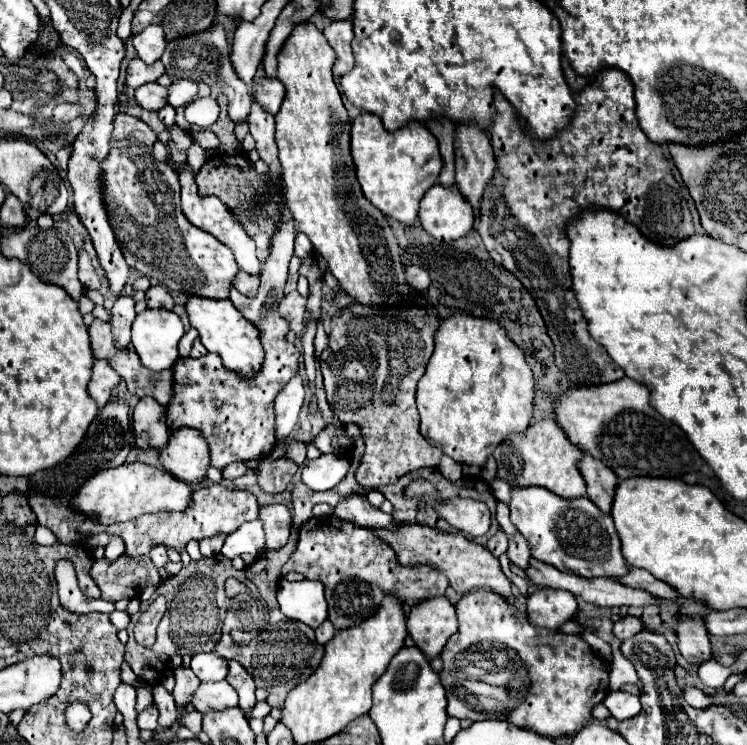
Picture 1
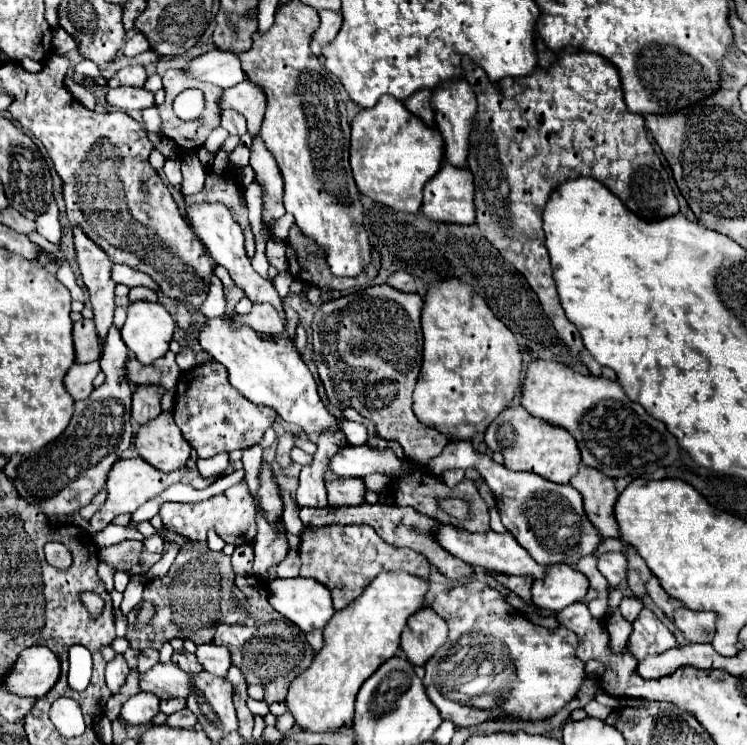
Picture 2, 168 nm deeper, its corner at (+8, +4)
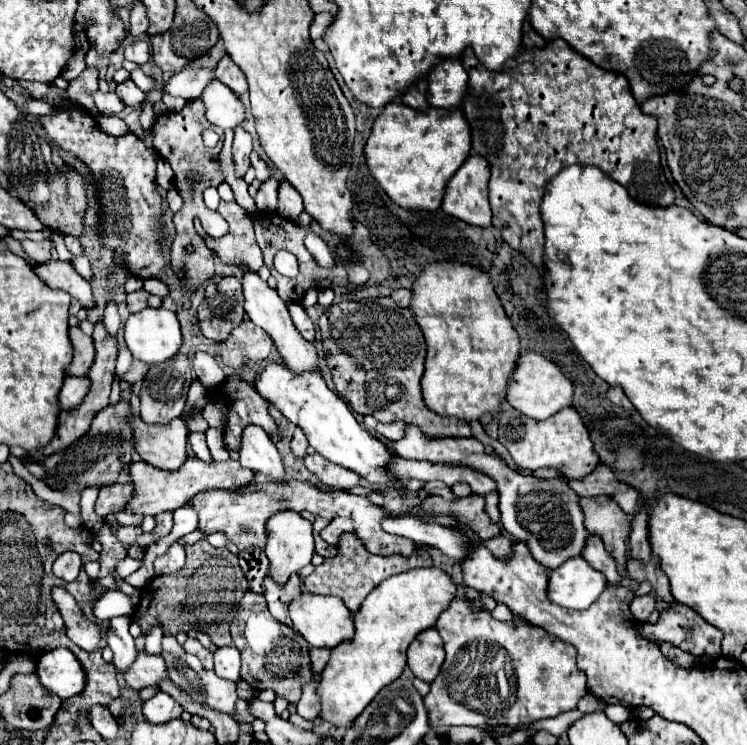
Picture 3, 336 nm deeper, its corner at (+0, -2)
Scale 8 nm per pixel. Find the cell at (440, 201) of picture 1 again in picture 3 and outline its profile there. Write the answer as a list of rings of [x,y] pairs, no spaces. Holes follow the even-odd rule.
[[[470,154],[468,160],[456,170],[456,174],[448,182],[442,210],[468,224],[490,226],[492,212],[486,190],[488,178],[488,162],[484,158],[478,158],[478,154]]]

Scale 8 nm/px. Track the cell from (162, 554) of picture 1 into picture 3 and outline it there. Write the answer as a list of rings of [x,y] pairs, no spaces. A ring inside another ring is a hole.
[[[174,542],[166,554],[158,556],[154,562],[156,574],[174,574],[184,566],[184,546],[180,542]]]

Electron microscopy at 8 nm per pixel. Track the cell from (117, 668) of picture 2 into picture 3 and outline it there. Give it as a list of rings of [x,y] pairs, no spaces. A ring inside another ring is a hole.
[[[118,616],[110,620],[110,630],[108,630],[108,646],[114,652],[114,666],[120,676],[126,674],[126,670],[132,666],[136,660],[136,648],[134,648],[134,638],[128,632],[128,626],[132,622],[132,616]]]

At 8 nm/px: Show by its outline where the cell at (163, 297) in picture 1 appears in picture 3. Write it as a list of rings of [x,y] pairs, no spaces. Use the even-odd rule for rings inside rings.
[[[138,290],[138,292],[128,294],[126,304],[128,304],[128,310],[130,312],[140,312],[142,308],[148,308],[148,306],[160,308],[162,306],[162,300],[158,296],[154,296],[154,294],[146,292],[146,290]]]

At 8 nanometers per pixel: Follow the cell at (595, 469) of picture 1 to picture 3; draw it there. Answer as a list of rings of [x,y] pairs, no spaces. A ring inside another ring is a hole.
[[[582,498],[584,510],[584,526],[590,534],[600,536],[606,550],[618,558],[618,570],[626,576],[626,552],[628,552],[628,536],[630,536],[630,518],[628,514],[610,498]]]

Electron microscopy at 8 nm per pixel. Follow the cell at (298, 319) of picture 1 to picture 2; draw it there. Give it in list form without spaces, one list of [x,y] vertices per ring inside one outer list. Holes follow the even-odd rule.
[[[256,304],[250,314],[236,314],[234,318],[234,328],[238,324],[252,328],[258,334],[264,334],[266,338],[278,336],[286,330],[286,322],[280,320],[278,312],[270,304]]]

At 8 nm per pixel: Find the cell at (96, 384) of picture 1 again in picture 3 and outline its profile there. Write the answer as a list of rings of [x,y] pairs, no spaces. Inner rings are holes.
[[[66,376],[66,382],[64,382],[64,386],[60,390],[60,396],[58,396],[60,406],[64,410],[78,408],[84,402],[90,386],[92,386],[92,382],[86,376]]]

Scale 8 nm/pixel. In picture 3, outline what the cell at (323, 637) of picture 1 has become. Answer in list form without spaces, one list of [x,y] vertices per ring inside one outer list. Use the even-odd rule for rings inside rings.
[[[312,648],[312,670],[314,674],[320,674],[320,670],[326,666],[328,658],[330,658],[330,648]]]

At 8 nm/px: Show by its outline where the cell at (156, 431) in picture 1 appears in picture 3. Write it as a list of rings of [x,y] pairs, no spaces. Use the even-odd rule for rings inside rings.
[[[176,354],[168,362],[152,366],[140,390],[140,418],[146,424],[168,424],[170,420],[182,416],[190,382],[192,382],[192,362],[184,354]]]

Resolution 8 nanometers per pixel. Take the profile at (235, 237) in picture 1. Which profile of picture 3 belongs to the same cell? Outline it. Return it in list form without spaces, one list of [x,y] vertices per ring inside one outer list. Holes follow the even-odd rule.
[[[242,268],[242,274],[244,274],[244,280],[242,280],[242,292],[244,292],[244,308],[246,308],[246,314],[250,316],[250,320],[264,328],[276,342],[276,348],[282,356],[282,360],[286,362],[286,366],[294,372],[294,374],[300,374],[300,372],[306,372],[306,370],[318,370],[318,354],[316,354],[316,348],[314,344],[306,342],[300,332],[296,330],[292,318],[290,318],[290,312],[284,304],[284,300],[278,296],[276,290],[272,290],[256,272],[252,270],[246,270]]]

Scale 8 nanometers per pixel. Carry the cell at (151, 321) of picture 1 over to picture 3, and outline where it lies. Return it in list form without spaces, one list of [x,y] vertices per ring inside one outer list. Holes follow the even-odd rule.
[[[144,308],[130,314],[124,340],[136,360],[146,364],[162,364],[178,354],[182,336],[174,312],[166,308]]]

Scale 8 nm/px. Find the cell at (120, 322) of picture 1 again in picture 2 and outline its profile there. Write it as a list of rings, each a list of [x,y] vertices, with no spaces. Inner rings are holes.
[[[110,328],[100,366],[106,374],[106,382],[86,398],[74,404],[74,416],[68,428],[50,442],[52,448],[42,448],[40,452],[26,456],[12,456],[4,472],[14,478],[18,494],[38,506],[42,512],[64,516],[90,504],[92,496],[98,494],[104,484],[112,464],[122,456],[122,452],[132,444],[132,424],[130,424],[130,398],[132,390],[124,378],[124,366],[128,362],[128,348],[120,336],[120,330]]]

